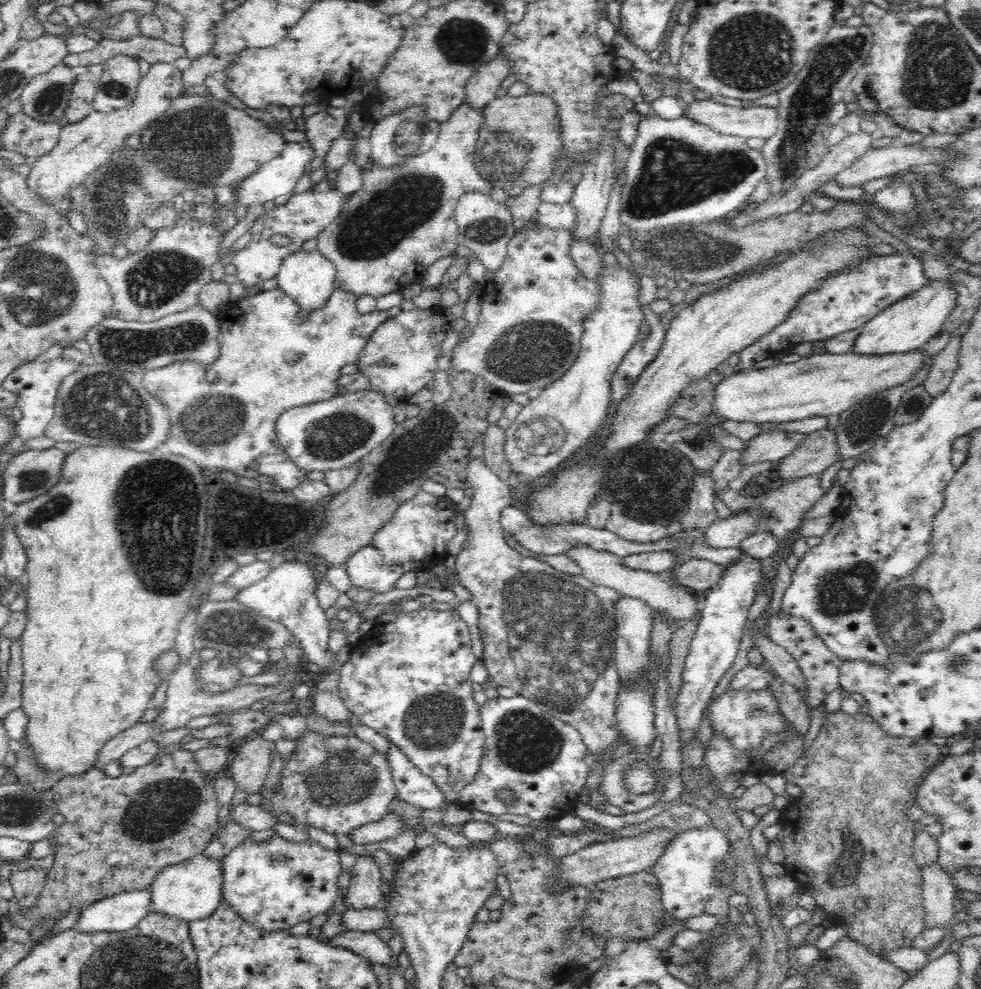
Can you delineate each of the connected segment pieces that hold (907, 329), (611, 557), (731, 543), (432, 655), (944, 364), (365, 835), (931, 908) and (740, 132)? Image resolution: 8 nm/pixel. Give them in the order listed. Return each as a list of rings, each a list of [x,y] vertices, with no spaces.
[[[951,278],[946,281],[931,280],[918,293],[906,296],[904,300],[898,300],[886,310],[879,312],[874,318],[866,321],[866,324],[860,328],[851,352],[866,356],[878,356],[900,354],[900,352],[921,348],[924,343],[932,340],[942,328],[946,317],[955,307],[957,294],[954,291]]]
[[[576,545],[565,552],[570,558],[573,558],[582,569],[582,576],[597,583],[600,586],[606,586],[617,590],[624,596],[639,598],[642,602],[651,606],[655,611],[666,611],[670,617],[678,621],[700,621],[702,613],[703,598],[702,594],[694,590],[688,591],[686,587],[680,587],[676,583],[664,581],[662,575],[652,572],[632,569],[624,565],[624,561],[614,553],[602,549],[594,549],[590,545]]]
[[[741,512],[725,519],[716,519],[705,530],[706,543],[714,549],[740,548],[741,542],[748,538],[758,526],[758,513]]]
[[[456,607],[450,610],[430,610],[428,608],[420,608],[414,612],[401,612],[397,614],[396,620],[390,623],[378,624],[368,634],[368,636],[361,639],[357,644],[350,646],[350,658],[342,665],[340,679],[339,679],[339,694],[348,710],[352,712],[355,719],[370,728],[377,730],[378,734],[385,736],[392,744],[396,746],[409,759],[411,764],[432,779],[436,786],[442,790],[446,795],[446,800],[450,803],[458,803],[460,801],[461,790],[469,785],[474,777],[479,773],[482,764],[482,756],[486,752],[485,732],[482,728],[482,719],[480,712],[480,705],[474,701],[472,685],[474,684],[470,679],[470,670],[478,661],[472,652],[472,640],[470,632],[459,616]]]
[[[954,334],[950,340],[933,356],[933,363],[928,376],[924,380],[925,389],[937,397],[949,387],[958,366],[958,354],[960,352],[962,336]]]
[[[390,811],[386,813],[378,822],[372,824],[362,824],[354,828],[348,836],[356,844],[370,844],[370,842],[382,842],[388,838],[394,838],[404,830],[402,819]]]
[[[934,860],[924,866],[922,895],[924,895],[925,928],[944,926],[954,921],[959,907],[959,889],[953,878]]]
[[[696,100],[684,105],[685,115],[715,132],[736,137],[763,138],[776,135],[778,128],[777,108],[770,106],[734,107],[712,100]]]

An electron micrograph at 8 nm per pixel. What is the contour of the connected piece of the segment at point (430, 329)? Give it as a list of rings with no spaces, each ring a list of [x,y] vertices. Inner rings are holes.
[[[416,306],[409,311],[402,310],[371,332],[355,364],[356,370],[371,382],[374,391],[382,392],[392,401],[398,401],[416,394],[431,380],[434,372],[438,370],[436,360],[441,354],[442,342],[446,338],[442,332],[442,324],[437,319],[436,310]]]

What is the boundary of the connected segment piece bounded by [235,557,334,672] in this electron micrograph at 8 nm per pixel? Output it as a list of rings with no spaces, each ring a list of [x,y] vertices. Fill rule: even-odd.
[[[289,557],[273,568],[266,578],[239,590],[235,599],[242,606],[258,612],[258,615],[286,626],[290,632],[294,633],[296,641],[302,644],[304,656],[309,659],[309,662],[318,665],[323,672],[326,672],[334,666],[334,655],[330,653],[328,647],[332,630],[325,611],[319,605],[315,595],[317,582],[319,581],[316,581],[312,569],[306,565],[306,559]]]

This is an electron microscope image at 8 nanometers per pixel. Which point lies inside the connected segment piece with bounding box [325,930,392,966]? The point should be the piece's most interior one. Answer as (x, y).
(367, 944)

